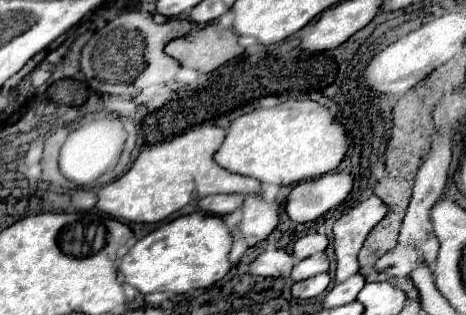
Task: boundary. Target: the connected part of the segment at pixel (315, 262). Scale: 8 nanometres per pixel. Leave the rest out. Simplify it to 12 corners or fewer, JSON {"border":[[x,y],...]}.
{"border":[[311,255],[293,267],[291,279],[327,271],[325,255]]}

